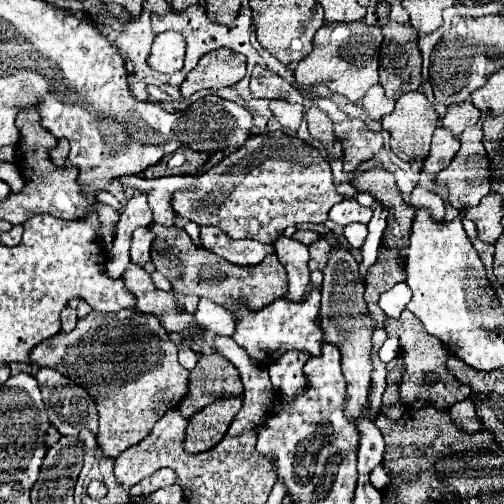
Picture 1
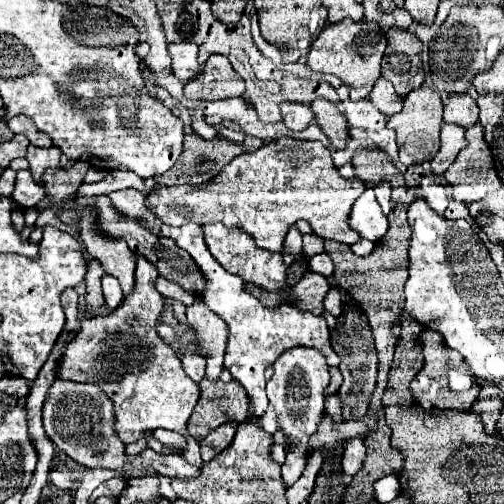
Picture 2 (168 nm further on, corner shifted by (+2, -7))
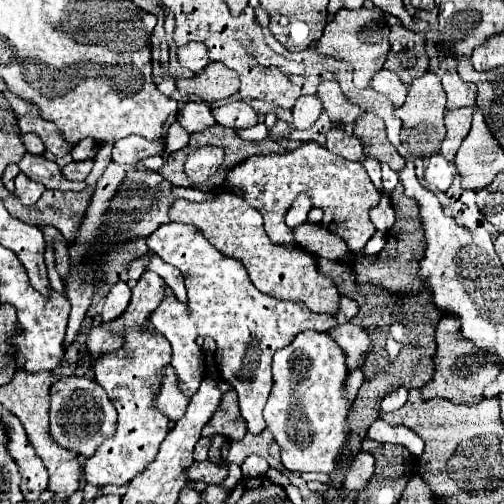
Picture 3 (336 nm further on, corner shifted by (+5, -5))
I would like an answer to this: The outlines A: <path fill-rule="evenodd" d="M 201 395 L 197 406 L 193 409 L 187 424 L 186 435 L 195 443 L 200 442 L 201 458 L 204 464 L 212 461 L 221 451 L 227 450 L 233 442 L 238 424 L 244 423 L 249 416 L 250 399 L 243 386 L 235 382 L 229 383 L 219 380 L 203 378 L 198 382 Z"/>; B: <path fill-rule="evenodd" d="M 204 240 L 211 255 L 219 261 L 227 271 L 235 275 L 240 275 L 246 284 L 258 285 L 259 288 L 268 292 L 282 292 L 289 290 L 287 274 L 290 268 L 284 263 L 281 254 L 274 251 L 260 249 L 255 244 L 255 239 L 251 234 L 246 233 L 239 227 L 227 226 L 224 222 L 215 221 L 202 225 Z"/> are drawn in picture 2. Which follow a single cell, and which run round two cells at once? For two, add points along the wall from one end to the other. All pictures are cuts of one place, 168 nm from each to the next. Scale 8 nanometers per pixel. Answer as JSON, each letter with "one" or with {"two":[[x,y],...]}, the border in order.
{"A":{"two":[[237,424],[234,421],[223,423],[211,430],[199,441]]},"B":"one"}

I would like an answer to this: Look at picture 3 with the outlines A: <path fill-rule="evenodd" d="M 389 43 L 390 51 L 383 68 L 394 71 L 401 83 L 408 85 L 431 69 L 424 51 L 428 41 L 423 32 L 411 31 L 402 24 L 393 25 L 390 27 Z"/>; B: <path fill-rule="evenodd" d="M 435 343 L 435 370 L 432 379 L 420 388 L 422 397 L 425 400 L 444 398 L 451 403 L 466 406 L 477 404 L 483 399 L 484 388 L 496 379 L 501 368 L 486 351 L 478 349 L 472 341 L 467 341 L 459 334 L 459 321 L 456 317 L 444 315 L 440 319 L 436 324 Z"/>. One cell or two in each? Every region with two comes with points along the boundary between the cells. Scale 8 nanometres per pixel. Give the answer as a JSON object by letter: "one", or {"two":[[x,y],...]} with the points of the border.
{"A":"one","B":"one"}

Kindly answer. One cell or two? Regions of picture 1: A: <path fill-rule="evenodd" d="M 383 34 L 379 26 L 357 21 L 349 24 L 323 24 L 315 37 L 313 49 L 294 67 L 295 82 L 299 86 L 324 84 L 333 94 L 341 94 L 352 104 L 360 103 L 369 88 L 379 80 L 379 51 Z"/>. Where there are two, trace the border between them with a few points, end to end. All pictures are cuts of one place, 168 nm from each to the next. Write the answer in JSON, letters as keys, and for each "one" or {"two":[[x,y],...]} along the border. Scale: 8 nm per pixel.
{"A":"one"}

